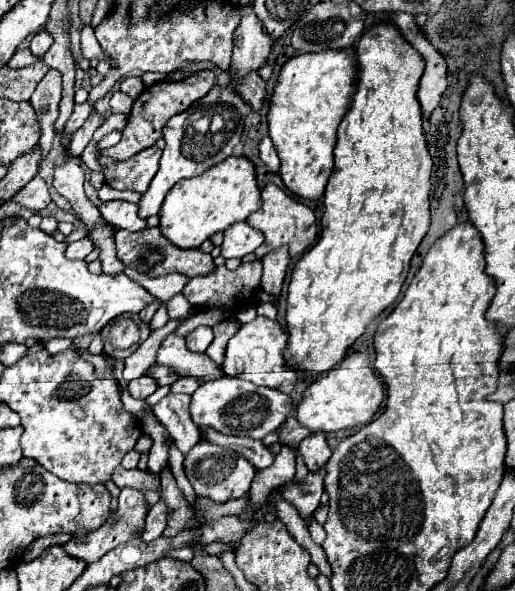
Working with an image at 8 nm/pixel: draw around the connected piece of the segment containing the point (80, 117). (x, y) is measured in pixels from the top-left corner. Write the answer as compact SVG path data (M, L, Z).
M84 102L84 104L76 104L70 120L68 120L66 126L64 126L64 136L66 136L66 138L72 138L72 134L86 122L88 114L90 114L90 106L88 106L86 102Z

